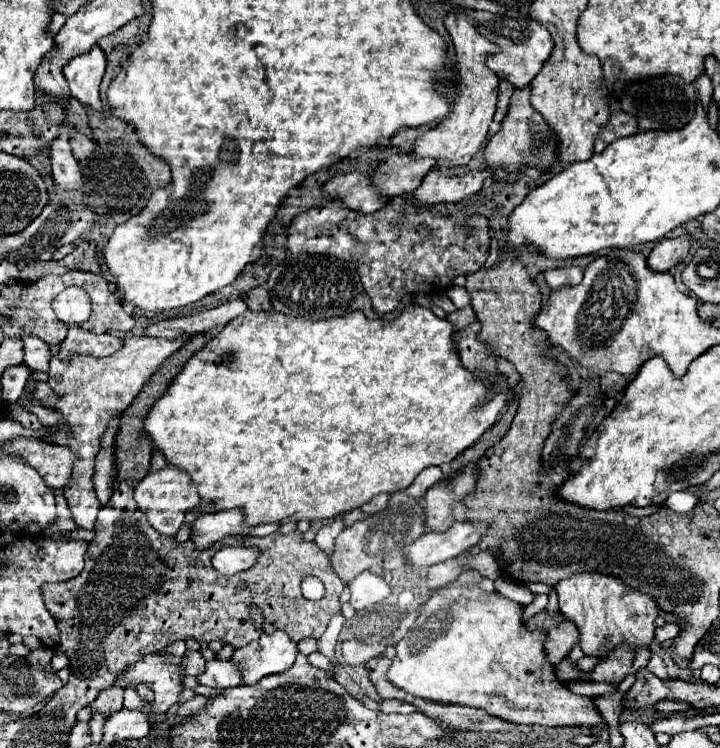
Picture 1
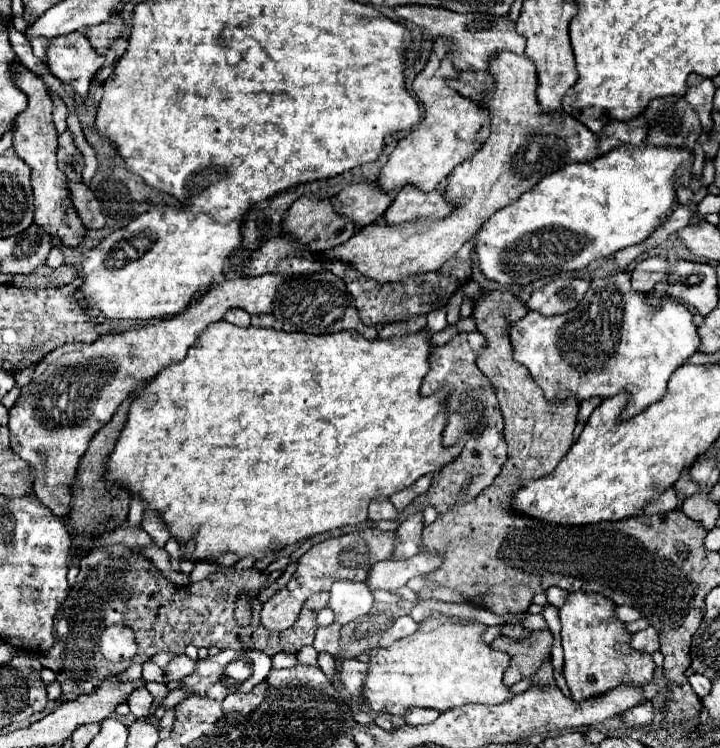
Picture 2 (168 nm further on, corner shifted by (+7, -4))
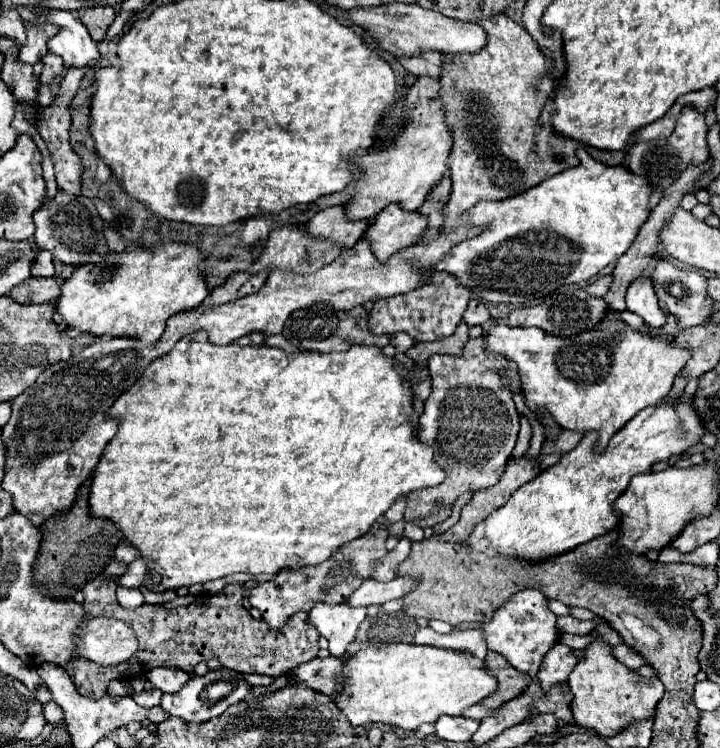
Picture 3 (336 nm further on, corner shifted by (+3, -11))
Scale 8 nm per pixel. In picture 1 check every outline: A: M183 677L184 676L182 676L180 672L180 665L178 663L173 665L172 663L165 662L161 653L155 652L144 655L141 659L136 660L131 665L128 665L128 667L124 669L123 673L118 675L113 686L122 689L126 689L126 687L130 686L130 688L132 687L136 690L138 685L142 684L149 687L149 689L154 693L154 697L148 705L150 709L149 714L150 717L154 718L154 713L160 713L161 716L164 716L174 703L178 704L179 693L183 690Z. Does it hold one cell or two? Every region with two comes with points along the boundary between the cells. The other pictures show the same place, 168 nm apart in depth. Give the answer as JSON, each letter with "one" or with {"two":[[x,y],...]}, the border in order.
{"A":"one"}

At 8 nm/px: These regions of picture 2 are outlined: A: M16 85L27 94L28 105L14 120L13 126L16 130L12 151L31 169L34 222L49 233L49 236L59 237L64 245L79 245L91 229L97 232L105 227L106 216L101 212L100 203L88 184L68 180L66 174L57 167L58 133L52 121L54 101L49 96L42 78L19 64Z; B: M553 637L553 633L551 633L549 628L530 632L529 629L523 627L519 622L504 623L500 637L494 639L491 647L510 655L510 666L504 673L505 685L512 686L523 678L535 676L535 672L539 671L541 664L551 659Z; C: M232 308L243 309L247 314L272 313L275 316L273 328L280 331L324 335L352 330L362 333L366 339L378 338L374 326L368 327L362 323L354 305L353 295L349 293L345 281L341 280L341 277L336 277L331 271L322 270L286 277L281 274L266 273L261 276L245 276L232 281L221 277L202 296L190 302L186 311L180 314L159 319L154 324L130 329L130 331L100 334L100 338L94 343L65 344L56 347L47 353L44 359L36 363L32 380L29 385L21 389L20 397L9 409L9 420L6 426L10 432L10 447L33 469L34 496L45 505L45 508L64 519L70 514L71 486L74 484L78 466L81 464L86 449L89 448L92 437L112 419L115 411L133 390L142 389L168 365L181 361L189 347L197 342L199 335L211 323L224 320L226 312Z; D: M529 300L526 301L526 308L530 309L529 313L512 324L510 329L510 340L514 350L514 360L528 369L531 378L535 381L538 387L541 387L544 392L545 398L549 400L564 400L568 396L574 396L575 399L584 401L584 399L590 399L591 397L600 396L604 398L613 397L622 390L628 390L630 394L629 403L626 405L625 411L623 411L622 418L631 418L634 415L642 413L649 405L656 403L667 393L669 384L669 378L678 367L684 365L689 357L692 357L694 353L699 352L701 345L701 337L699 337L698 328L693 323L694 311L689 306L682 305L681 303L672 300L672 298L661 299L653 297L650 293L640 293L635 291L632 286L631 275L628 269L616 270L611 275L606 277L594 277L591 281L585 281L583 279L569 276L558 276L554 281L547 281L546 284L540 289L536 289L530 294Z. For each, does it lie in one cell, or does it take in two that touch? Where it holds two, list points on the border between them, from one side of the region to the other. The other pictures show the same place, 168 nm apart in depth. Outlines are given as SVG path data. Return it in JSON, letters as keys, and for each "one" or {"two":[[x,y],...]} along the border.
{"A":{"two":[[67,179],[66,189],[69,200],[80,221],[88,231]]},"B":{"two":[[530,633],[523,638],[501,635]]},"C":{"two":[[285,277],[275,291],[272,312]]},"D":{"two":[[590,281],[588,289],[581,299],[567,311],[545,315],[539,311],[530,310]]}}

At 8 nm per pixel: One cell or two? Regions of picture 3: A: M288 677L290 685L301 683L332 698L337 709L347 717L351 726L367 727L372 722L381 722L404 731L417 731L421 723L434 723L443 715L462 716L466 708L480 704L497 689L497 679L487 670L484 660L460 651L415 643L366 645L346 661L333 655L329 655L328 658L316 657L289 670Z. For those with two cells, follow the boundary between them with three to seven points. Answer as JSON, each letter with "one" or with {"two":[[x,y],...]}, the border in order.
{"A":{"two":[[344,661],[342,663],[341,675],[338,678],[339,689],[332,699]]}}

